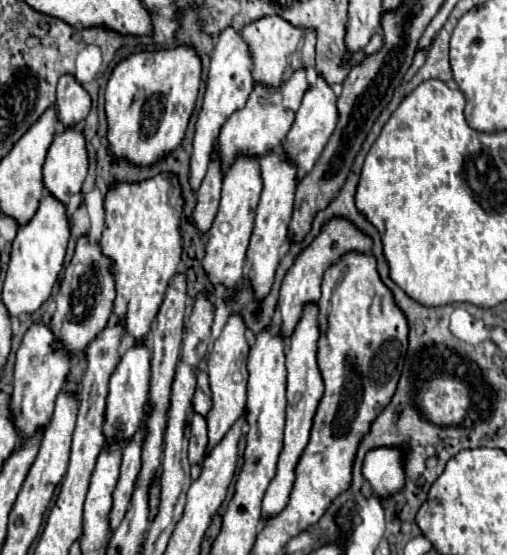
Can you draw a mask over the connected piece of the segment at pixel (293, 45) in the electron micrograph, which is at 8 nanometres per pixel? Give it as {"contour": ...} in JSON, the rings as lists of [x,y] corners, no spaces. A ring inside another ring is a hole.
{"contour":[[[279,17],[259,19],[259,23],[243,27],[241,37],[253,59],[251,77],[255,85],[281,87],[297,69],[309,69],[315,65],[315,31],[299,31],[289,23],[283,23]]]}

